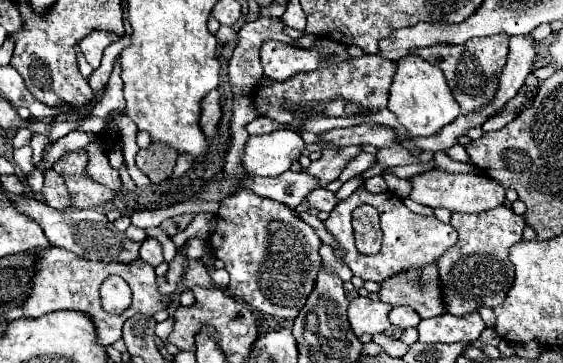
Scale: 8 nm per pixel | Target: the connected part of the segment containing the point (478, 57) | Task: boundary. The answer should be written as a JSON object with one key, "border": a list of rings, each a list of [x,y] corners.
{"border":[[[491,35],[491,37],[473,37],[465,43],[465,51],[459,51],[455,45],[433,45],[427,49],[419,49],[413,55],[425,57],[425,61],[437,65],[447,79],[447,85],[453,91],[455,101],[461,107],[463,115],[479,113],[485,105],[489,105],[495,97],[495,91],[499,87],[499,73],[507,63],[509,55],[509,37],[503,35]]]}

